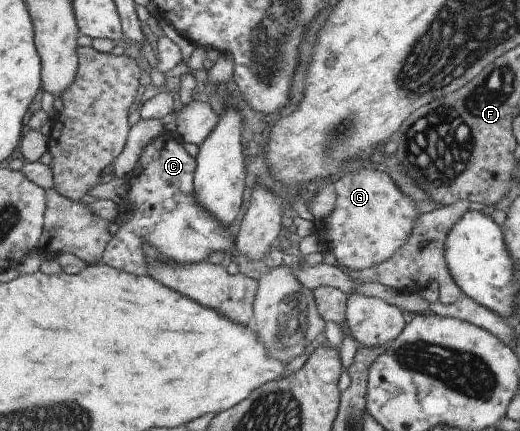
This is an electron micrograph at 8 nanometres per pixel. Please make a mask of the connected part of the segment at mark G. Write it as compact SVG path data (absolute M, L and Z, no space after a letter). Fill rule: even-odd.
M361 161L353 163L349 166L351 172L345 170L345 174L337 177L337 210L326 220L323 231L316 230L325 249L334 251L339 266L354 271L385 263L391 255L397 255L421 218L413 202L399 192L385 172L361 170L361 166Z

